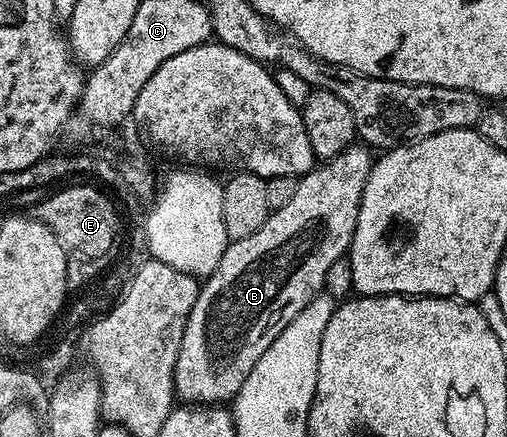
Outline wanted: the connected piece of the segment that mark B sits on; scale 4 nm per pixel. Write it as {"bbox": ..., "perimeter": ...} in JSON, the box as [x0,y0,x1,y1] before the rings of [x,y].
{"bbox":[174,143,372,407],"perimeter":[[[355,143],[349,145],[340,155],[329,158],[309,173],[303,174],[298,182],[296,195],[292,195],[292,203],[288,203],[288,207],[273,210],[269,219],[264,223],[264,227],[260,227],[260,231],[252,231],[252,235],[248,235],[248,239],[231,241],[227,245],[216,271],[211,277],[207,277],[201,282],[198,298],[188,315],[188,323],[184,327],[184,339],[180,339],[180,355],[176,355],[176,367],[174,368],[174,391],[179,402],[189,403],[194,407],[218,407],[223,403],[233,402],[240,387],[244,387],[244,379],[248,379],[252,367],[256,367],[256,363],[260,363],[264,351],[268,351],[268,347],[272,347],[276,335],[280,335],[280,331],[284,331],[284,327],[288,327],[288,323],[292,323],[292,319],[296,319],[296,315],[300,315],[300,311],[304,311],[304,307],[308,307],[308,303],[313,297],[317,297],[319,293],[323,292],[328,267],[332,267],[332,263],[336,263],[336,259],[346,257],[350,251],[352,235],[356,231],[356,215],[360,211],[362,188],[368,179],[372,164],[372,156],[370,157],[369,152],[371,153],[371,150],[365,144]]]}

